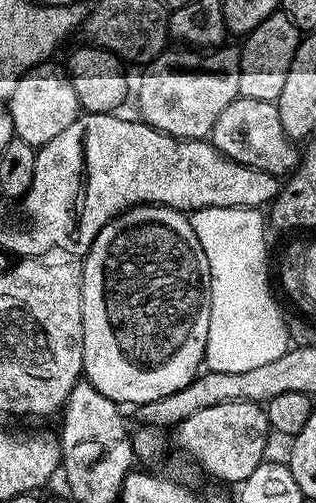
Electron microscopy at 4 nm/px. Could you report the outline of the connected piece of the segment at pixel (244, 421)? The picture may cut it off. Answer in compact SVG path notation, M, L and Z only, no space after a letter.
M256 401L216 403L216 407L204 407L196 415L188 415L176 426L178 445L206 473L226 473L233 483L241 483L262 464L266 453L266 440L272 430L266 410Z

